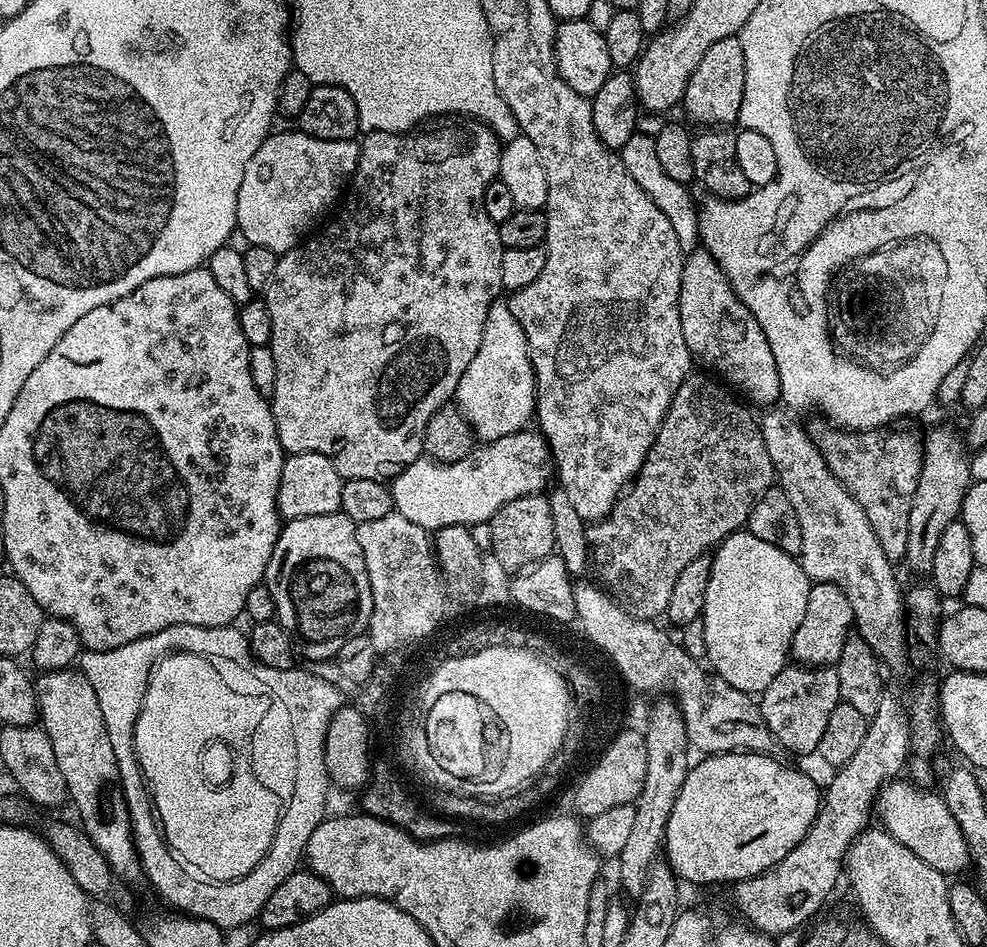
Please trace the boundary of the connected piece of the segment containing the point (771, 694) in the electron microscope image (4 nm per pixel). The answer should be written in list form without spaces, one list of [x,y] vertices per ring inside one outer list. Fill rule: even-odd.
[[[832,666],[792,667],[784,667],[759,697],[760,713],[781,749],[784,747],[792,752],[815,753],[820,747],[826,722],[834,706],[841,703],[838,674]]]

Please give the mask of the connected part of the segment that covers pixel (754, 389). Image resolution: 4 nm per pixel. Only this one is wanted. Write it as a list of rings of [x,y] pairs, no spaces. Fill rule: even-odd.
[[[703,248],[685,257],[682,286],[679,288],[679,317],[682,318],[686,346],[695,361],[701,361],[707,371],[716,370],[722,374],[729,385],[734,384],[762,408],[771,407],[779,401],[777,363],[770,344],[749,308],[733,294],[716,260]]]

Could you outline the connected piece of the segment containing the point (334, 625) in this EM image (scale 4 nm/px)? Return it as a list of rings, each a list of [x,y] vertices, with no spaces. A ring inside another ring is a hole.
[[[342,511],[331,512],[330,514],[318,514],[317,516],[307,516],[297,520],[287,521],[280,529],[280,537],[274,546],[274,554],[264,571],[263,583],[268,585],[270,594],[274,594],[276,603],[276,620],[293,637],[301,636],[304,640],[309,640],[312,644],[324,644],[327,640],[339,642],[347,640],[350,636],[359,636],[365,631],[372,617],[372,591],[370,590],[370,578],[366,574],[366,562],[362,558],[362,546],[358,546],[358,534],[356,533],[357,524],[352,521]]]

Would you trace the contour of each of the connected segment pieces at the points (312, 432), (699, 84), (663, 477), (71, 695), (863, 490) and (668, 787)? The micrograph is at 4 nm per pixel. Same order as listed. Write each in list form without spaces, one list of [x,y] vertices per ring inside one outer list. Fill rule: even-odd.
[[[453,120],[456,120],[453,124],[444,124],[441,128],[430,129],[429,132],[367,133],[363,137],[364,140],[359,141],[360,157],[350,187],[343,197],[344,209],[341,210],[340,217],[333,224],[326,225],[324,229],[321,227],[295,248],[283,253],[262,293],[266,310],[270,310],[270,347],[274,354],[274,366],[278,366],[278,378],[274,382],[274,394],[270,398],[278,442],[288,454],[326,454],[326,458],[334,462],[334,470],[338,470],[344,481],[370,478],[388,482],[403,468],[421,459],[427,422],[440,407],[447,405],[455,397],[458,382],[462,374],[466,374],[466,366],[470,366],[470,358],[474,358],[474,354],[478,354],[478,346],[482,346],[486,314],[490,306],[497,303],[499,296],[496,295],[501,295],[502,292],[502,254],[505,247],[500,241],[499,227],[482,206],[482,194],[486,194],[486,186],[500,174],[502,141],[481,120]]]
[[[736,36],[722,38],[722,42],[714,42],[706,54],[702,54],[702,62],[698,62],[698,70],[690,74],[690,82],[684,91],[682,109],[693,120],[696,126],[732,126],[740,118],[742,94],[746,86],[746,58],[742,54],[742,46]]]
[[[690,374],[684,380],[682,386],[678,388],[677,394],[670,402],[670,410],[666,410],[666,418],[662,422],[662,426],[658,430],[658,434],[654,438],[654,442],[650,446],[650,450],[646,454],[644,464],[640,467],[640,472],[631,485],[624,489],[620,494],[619,500],[610,510],[610,514],[602,520],[597,520],[588,528],[588,547],[590,549],[590,560],[594,565],[594,572],[600,575],[599,583],[629,613],[635,614],[637,617],[643,618],[659,618],[663,617],[668,611],[668,603],[670,602],[670,594],[674,590],[674,582],[678,582],[678,574],[682,574],[682,570],[686,570],[686,566],[690,566],[690,562],[694,562],[694,558],[705,555],[709,550],[715,549],[720,541],[727,538],[732,532],[739,532],[748,523],[748,515],[754,506],[754,502],[758,502],[758,498],[767,488],[773,487],[774,473],[772,471],[772,463],[770,462],[770,454],[766,454],[766,442],[760,433],[760,426],[757,417],[752,417],[730,393],[729,389],[723,383],[715,384],[708,378],[709,375],[696,376]]]
[[[80,670],[63,672],[46,672],[37,675],[34,680],[38,716],[42,727],[47,732],[54,746],[54,758],[58,758],[58,770],[62,770],[62,778],[68,783],[68,795],[71,803],[76,803],[80,811],[79,823],[84,832],[91,837],[96,847],[104,855],[110,868],[118,874],[128,872],[138,864],[138,848],[132,845],[132,832],[128,827],[134,823],[130,815],[130,804],[124,801],[124,792],[120,789],[120,764],[116,761],[116,748],[112,745],[113,737],[107,723],[103,721],[102,709],[98,702],[94,686]]]
[[[893,422],[883,428],[845,430],[827,426],[814,439],[826,466],[842,482],[842,486],[866,510],[870,526],[893,562],[904,560],[906,534],[910,530],[910,506],[914,502],[914,490],[918,486],[918,474],[922,474],[924,436],[908,422]]]
[[[675,699],[660,700],[651,705],[647,713],[646,727],[646,778],[639,798],[634,802],[634,826],[630,826],[630,835],[626,846],[622,846],[618,857],[620,863],[620,884],[632,895],[639,897],[646,886],[648,871],[652,868],[660,854],[664,842],[664,831],[670,818],[670,810],[674,810],[674,802],[682,790],[682,782],[686,782],[690,759],[690,745],[684,725],[683,714]]]

